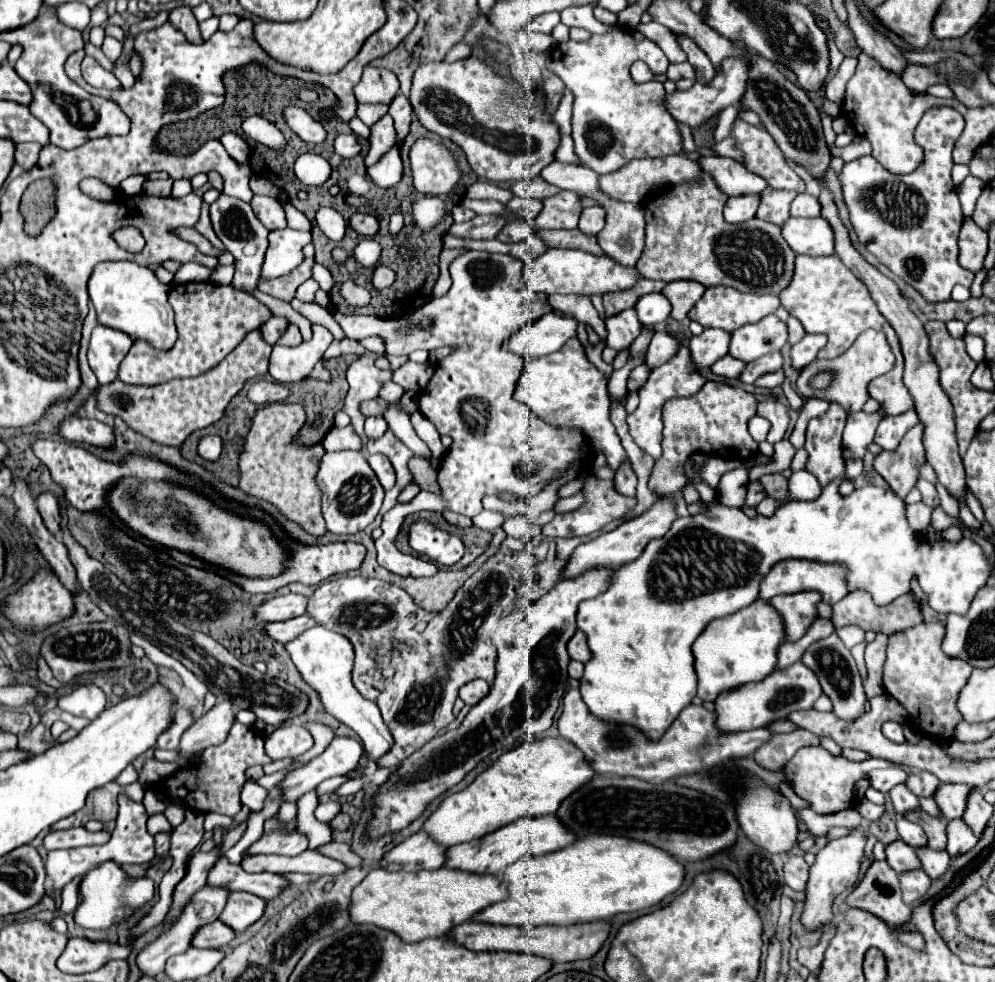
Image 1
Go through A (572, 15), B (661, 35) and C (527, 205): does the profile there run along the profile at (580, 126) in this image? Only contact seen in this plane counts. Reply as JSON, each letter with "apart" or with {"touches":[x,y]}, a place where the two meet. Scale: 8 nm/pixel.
{"A":{"touches":[600,34]},"B":{"touches":[655,43]},"C":"apart"}

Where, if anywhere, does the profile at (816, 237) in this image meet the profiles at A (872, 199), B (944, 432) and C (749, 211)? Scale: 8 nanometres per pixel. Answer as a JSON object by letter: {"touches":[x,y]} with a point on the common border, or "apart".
{"A":"apart","B":{"touches":[832,230]},"C":"apart"}

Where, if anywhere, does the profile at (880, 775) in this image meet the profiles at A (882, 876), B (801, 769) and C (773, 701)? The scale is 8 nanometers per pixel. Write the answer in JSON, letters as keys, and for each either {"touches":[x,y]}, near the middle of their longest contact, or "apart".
{"A":"apart","B":{"touches":[883,768]},"C":"apart"}

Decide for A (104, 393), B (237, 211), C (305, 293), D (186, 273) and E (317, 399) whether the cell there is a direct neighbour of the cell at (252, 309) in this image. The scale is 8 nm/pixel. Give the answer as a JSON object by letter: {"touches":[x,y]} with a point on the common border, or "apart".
{"A":{"touches":[191,376]},"B":{"touches":[240,290]},"C":"apart","D":{"touches":[190,281]},"E":"apart"}

